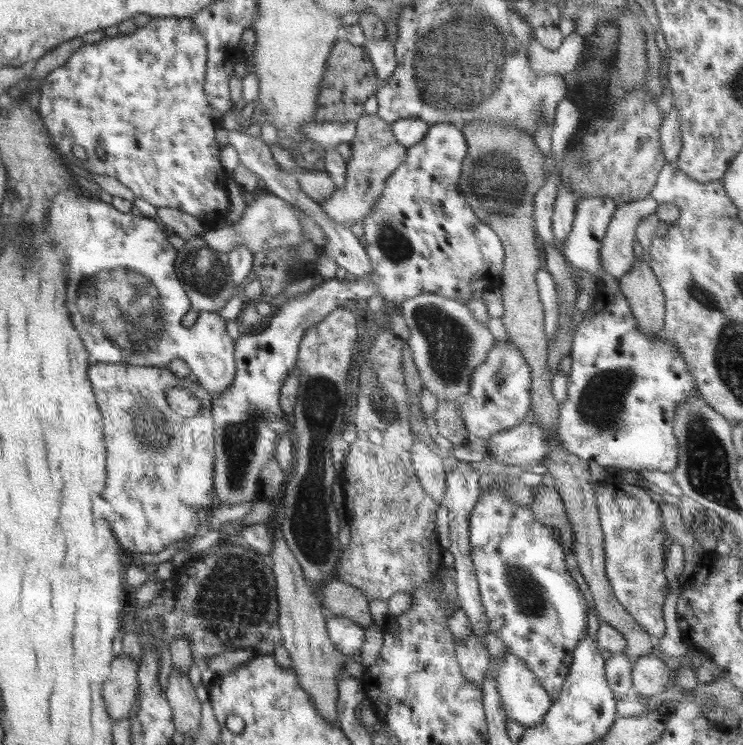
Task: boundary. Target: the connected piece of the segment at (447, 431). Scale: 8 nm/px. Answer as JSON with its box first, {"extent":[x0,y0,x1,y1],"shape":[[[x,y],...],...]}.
{"extent":[432,401,473,446],"shape":[[[442,401],[432,414],[436,420],[438,433],[454,444],[460,446],[468,444],[473,438],[464,426],[461,416],[458,416],[457,405],[452,401]]]}

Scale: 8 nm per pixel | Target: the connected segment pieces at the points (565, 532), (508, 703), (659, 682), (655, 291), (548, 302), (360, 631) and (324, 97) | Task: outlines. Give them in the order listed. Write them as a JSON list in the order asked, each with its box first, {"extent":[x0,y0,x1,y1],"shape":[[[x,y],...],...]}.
[{"extent":[529,482,574,554],"shape":[[[556,482],[551,485],[542,484],[538,487],[534,502],[529,505],[534,519],[558,532],[558,538],[565,547],[566,554],[573,554],[574,533],[567,518],[562,497],[558,492]]]},{"extent":[492,650,553,727],"shape":[[[507,650],[496,662],[496,665],[492,667],[492,672],[494,672],[494,682],[498,686],[498,694],[500,694],[506,717],[527,727],[539,724],[544,719],[553,701],[540,684],[540,680],[525,664],[524,659]]]},{"extent":[631,654,672,697],"shape":[[[654,654],[640,657],[631,666],[633,691],[648,697],[664,692],[672,679],[672,668],[670,662]]]},{"extent":[618,258,665,333],"shape":[[[643,258],[637,260],[632,269],[618,279],[618,288],[632,308],[640,333],[663,332],[665,297],[649,262]]]},{"extent":[535,268,559,342],"shape":[[[540,268],[535,275],[538,284],[539,298],[545,313],[544,330],[547,341],[550,342],[558,329],[559,302],[554,280],[544,268]]]},{"extent":[326,616,368,657],"shape":[[[328,616],[326,626],[330,640],[348,657],[360,651],[364,640],[368,638],[365,627],[357,625],[346,617]]]},{"extent":[314,39,380,122],"shape":[[[337,39],[332,46],[332,52],[324,66],[324,78],[320,82],[316,116],[314,122],[357,121],[364,112],[364,102],[375,94],[380,87],[373,62],[363,46],[353,45],[342,39]]]}]

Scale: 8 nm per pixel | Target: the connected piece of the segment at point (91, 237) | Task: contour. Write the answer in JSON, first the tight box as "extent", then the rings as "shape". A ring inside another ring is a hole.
{"extent":[43,191,236,396],"shape":[[[60,191],[50,199],[48,223],[43,226],[43,232],[47,232],[52,242],[52,248],[60,250],[68,258],[68,282],[66,282],[66,306],[70,312],[70,320],[80,336],[80,342],[89,352],[89,364],[95,363],[122,363],[124,365],[144,366],[144,367],[167,367],[167,365],[176,358],[182,358],[189,370],[198,377],[199,385],[207,390],[211,396],[218,396],[224,390],[232,386],[236,377],[236,362],[234,361],[234,343],[228,332],[223,318],[216,313],[196,310],[192,308],[190,300],[184,291],[182,281],[176,276],[175,257],[176,250],[166,239],[165,226],[157,219],[148,217],[139,217],[133,213],[123,213],[116,210],[112,205],[94,198],[80,195],[74,191]]]}

